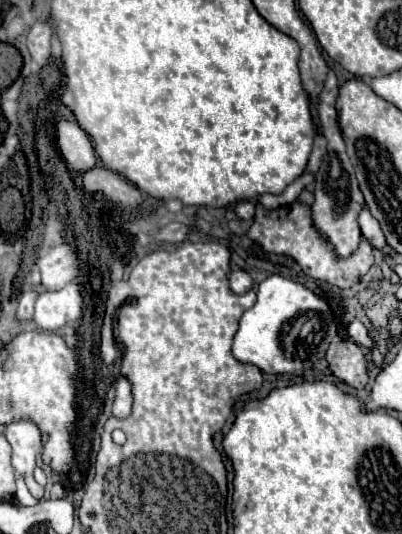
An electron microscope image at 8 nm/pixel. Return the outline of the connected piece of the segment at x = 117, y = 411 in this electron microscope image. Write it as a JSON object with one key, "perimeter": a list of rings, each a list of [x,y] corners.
{"perimeter":[[[117,377],[115,383],[115,403],[113,403],[113,417],[125,419],[131,413],[131,385],[125,377]]]}

